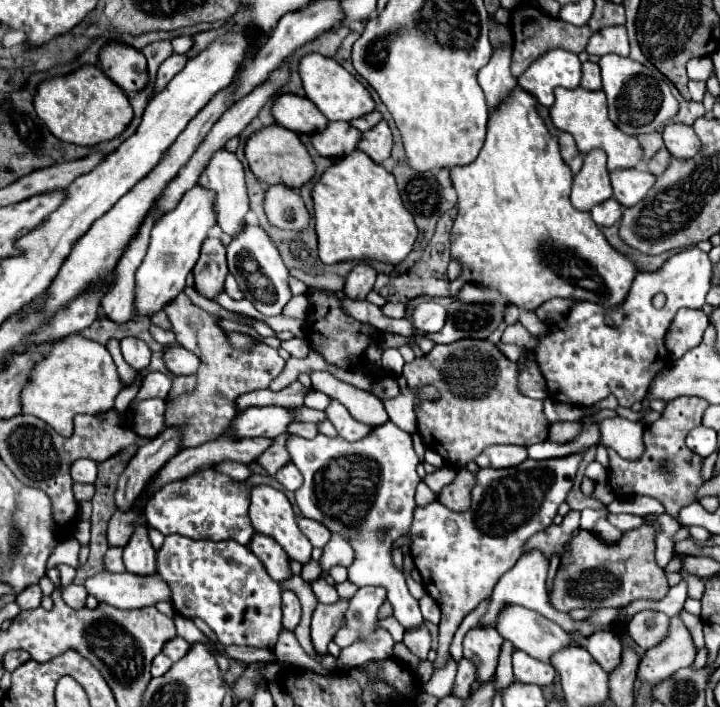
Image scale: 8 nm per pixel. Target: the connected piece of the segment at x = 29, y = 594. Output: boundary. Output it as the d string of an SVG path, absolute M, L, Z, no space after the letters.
M33 585L33 587L27 587L23 593L19 593L17 599L15 599L15 603L19 605L21 611L27 611L27 609L35 609L35 607L39 607L41 597L43 597L43 593L41 593L39 585Z

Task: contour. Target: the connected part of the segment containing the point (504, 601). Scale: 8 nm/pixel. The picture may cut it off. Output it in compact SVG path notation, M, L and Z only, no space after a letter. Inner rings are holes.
M531 551L531 553L523 553L521 559L515 563L515 567L511 571L507 571L499 583L495 585L493 589L493 595L491 595L491 603L485 611L485 615L481 617L479 621L479 627L495 627L497 625L497 617L501 613L503 607L507 605L521 605L521 607L527 607L531 611L537 611L541 613L543 617L555 621L559 627L563 627L567 633L573 633L573 631L579 631L583 633L585 637L597 633L597 631L611 631L617 639L623 639L627 633L621 625L591 625L591 623L585 623L585 621L577 621L577 619L571 619L569 613L563 613L563 611L557 611L553 609L553 605L549 603L549 595L547 595L547 589L545 589L545 579L547 579L547 569L549 569L549 561L539 553L539 551Z

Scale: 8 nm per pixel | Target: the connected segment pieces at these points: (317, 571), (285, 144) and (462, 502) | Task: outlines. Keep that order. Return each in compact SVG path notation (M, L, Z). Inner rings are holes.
M309 561L309 563L307 563L307 567L303 569L301 577L303 577L305 581L315 581L315 579L319 579L319 577L321 577L321 573L323 573L321 565L319 565L317 561Z
M269 125L265 129L255 131L245 143L245 157L249 161L253 175L265 185L285 183L287 187L299 189L303 183L307 183L315 175L313 159L307 153L305 145L299 141L297 133L293 133L281 125Z
M457 469L457 479L447 485L437 499L453 511L465 511L465 507L469 507L469 487L473 487L473 473Z

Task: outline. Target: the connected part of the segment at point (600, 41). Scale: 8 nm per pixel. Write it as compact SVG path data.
M605 27L597 33L591 35L587 49L589 55L603 57L607 53L615 53L621 57L629 57L629 41L627 41L627 31L625 27Z

